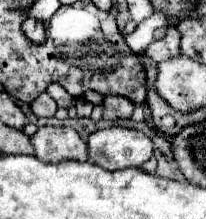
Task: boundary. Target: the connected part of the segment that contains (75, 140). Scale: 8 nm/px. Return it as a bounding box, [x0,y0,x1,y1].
[30,126,88,162]

